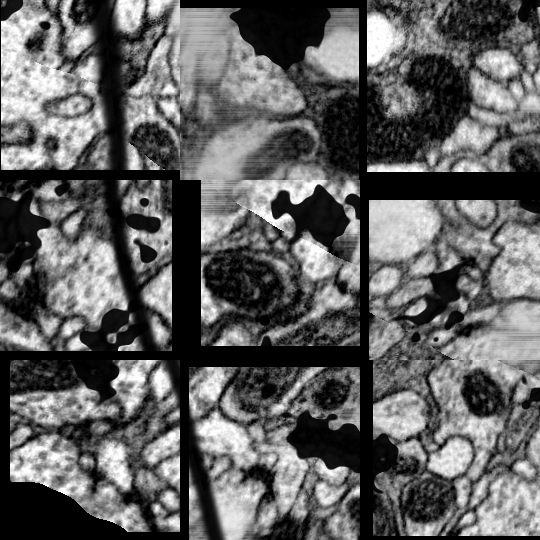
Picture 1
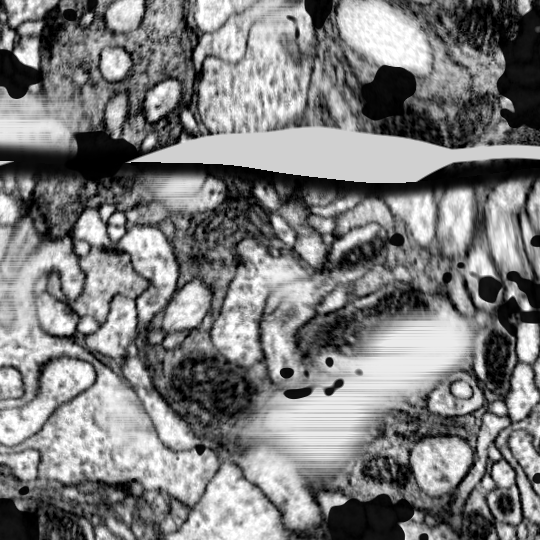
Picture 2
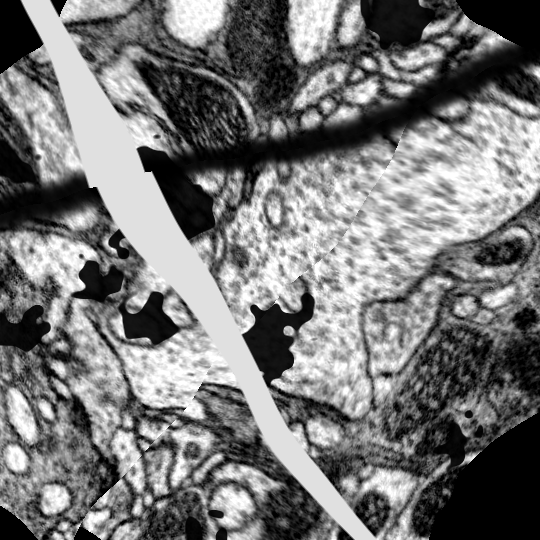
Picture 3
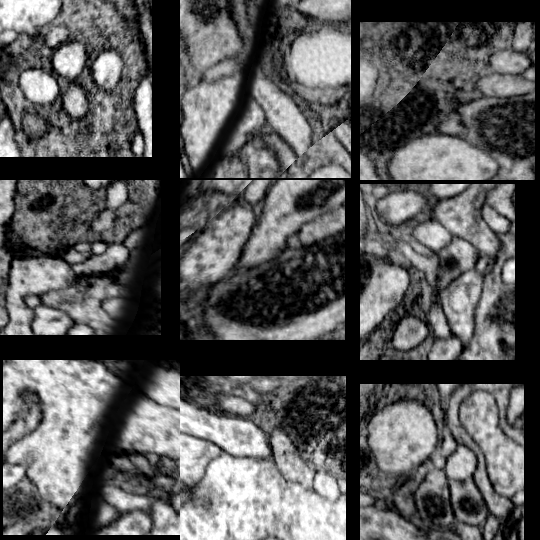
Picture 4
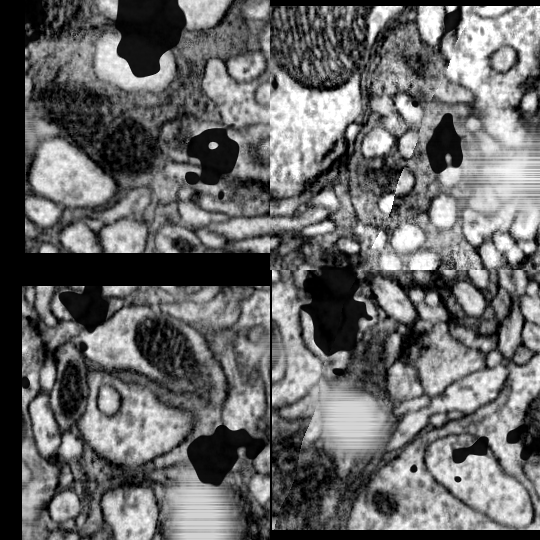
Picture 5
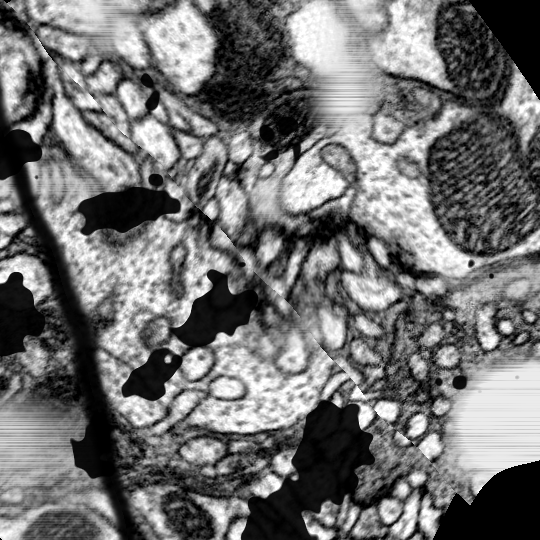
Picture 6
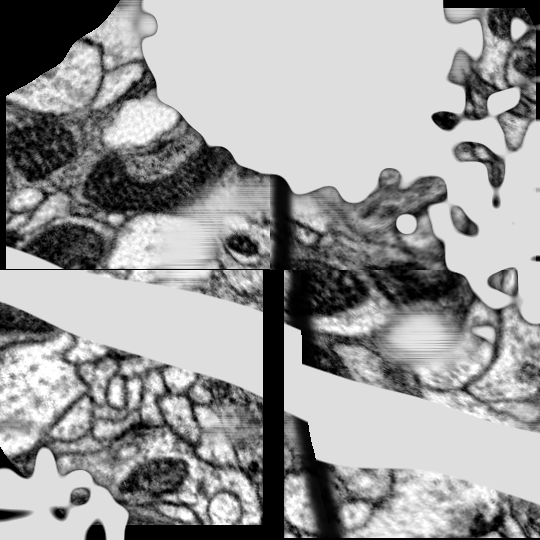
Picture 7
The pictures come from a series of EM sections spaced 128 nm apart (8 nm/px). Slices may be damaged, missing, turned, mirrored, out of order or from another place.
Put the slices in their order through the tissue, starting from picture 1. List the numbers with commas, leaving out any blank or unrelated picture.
1, 7, 4, 2, 5, 6, 3

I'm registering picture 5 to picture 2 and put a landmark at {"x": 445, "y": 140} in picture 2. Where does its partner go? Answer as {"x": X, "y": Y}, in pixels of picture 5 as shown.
{"x": 104, "y": 130}

